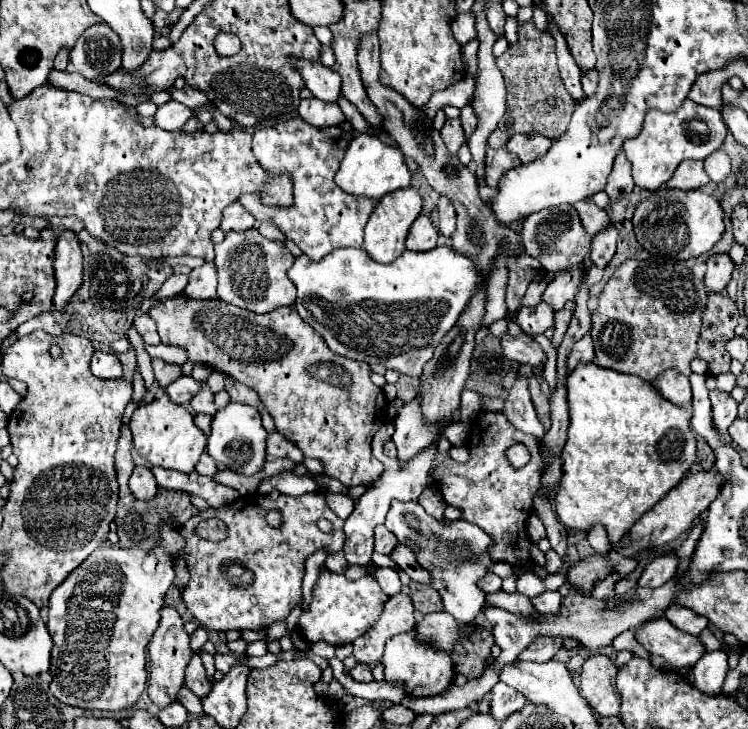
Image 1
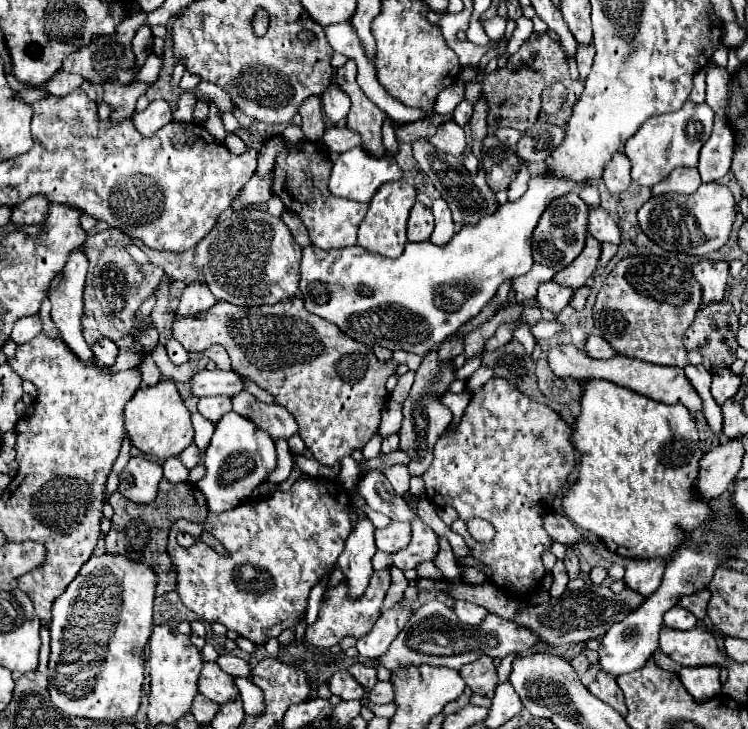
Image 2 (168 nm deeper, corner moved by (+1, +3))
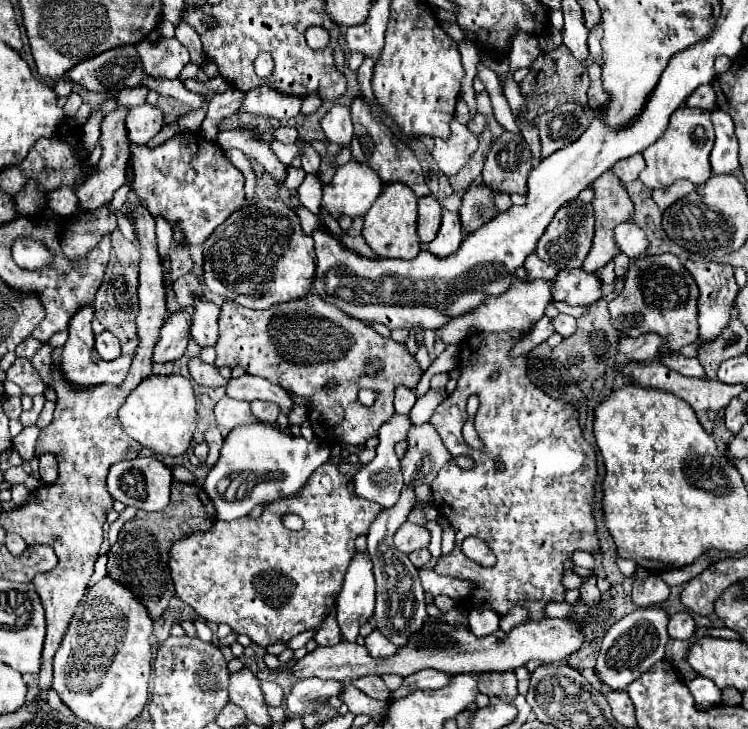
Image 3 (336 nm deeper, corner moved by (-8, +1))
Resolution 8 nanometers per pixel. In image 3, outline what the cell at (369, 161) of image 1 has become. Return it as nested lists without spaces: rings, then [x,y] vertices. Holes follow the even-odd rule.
[[[349,161],[339,167],[331,183],[323,187],[321,207],[333,219],[339,219],[341,215],[359,217],[371,209],[381,189],[383,181],[375,171],[371,171],[371,167]]]

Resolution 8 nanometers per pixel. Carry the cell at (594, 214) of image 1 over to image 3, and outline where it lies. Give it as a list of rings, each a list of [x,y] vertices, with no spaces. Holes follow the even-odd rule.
[[[627,221],[615,227],[615,241],[629,259],[637,259],[649,249],[649,239],[645,231],[637,227],[633,221]]]

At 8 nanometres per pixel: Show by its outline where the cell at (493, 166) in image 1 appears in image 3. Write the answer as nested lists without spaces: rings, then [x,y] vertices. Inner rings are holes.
[[[503,131],[491,145],[483,167],[483,183],[499,193],[527,193],[527,175],[533,169],[529,145],[521,135]]]

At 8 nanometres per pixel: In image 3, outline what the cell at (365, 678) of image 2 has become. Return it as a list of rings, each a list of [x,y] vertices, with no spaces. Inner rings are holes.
[[[365,675],[365,677],[359,677],[357,681],[353,681],[353,685],[355,685],[357,689],[361,689],[365,695],[373,697],[373,699],[387,701],[389,695],[391,695],[379,675]]]

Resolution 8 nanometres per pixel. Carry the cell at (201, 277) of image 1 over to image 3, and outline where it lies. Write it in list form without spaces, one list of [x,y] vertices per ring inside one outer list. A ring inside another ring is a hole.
[[[195,301],[195,313],[193,313],[193,327],[191,337],[199,347],[213,347],[219,339],[219,305],[211,301]]]

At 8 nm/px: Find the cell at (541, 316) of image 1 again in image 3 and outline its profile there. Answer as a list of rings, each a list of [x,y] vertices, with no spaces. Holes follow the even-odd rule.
[[[565,269],[555,277],[555,301],[565,301],[569,305],[591,305],[603,297],[601,279],[597,273],[585,269]]]

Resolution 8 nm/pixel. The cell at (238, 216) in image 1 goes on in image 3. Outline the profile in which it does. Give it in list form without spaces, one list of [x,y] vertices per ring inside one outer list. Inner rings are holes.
[[[235,129],[235,131],[221,131],[217,135],[217,143],[221,145],[223,151],[235,147],[241,149],[245,153],[247,159],[259,161],[265,171],[269,171],[269,175],[275,181],[283,179],[283,173],[287,171],[287,165],[283,165],[277,155],[273,153],[271,145],[267,141],[263,141],[263,135],[259,131],[249,131],[249,129]]]

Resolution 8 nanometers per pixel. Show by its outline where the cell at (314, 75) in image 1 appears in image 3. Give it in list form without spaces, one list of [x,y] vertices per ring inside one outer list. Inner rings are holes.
[[[335,105],[321,121],[325,137],[341,147],[347,147],[353,137],[353,123],[349,117],[349,107]]]

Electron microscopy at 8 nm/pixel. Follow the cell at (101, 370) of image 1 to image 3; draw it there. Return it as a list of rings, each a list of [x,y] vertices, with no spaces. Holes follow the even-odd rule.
[[[103,331],[103,333],[95,335],[95,349],[97,349],[97,353],[99,353],[103,359],[107,359],[107,361],[117,359],[117,357],[121,355],[119,339],[117,339],[113,333],[109,333],[109,331]]]

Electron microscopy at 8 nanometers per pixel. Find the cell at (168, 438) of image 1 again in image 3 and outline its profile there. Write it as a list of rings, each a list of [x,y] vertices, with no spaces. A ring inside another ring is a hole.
[[[183,375],[145,377],[119,409],[119,421],[129,437],[159,455],[181,455],[189,449],[197,425],[193,385]]]

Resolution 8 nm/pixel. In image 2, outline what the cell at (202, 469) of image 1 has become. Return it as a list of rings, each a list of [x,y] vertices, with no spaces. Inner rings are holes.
[[[190,445],[186,451],[182,451],[180,461],[182,461],[188,469],[194,469],[194,467],[200,463],[200,449],[198,449],[196,445]]]

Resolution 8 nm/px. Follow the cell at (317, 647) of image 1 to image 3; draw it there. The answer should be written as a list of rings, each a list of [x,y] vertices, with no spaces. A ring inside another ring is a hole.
[[[357,553],[351,561],[345,585],[337,597],[335,615],[343,641],[355,641],[359,629],[371,619],[371,609],[375,607],[375,577],[371,577],[369,555]]]

